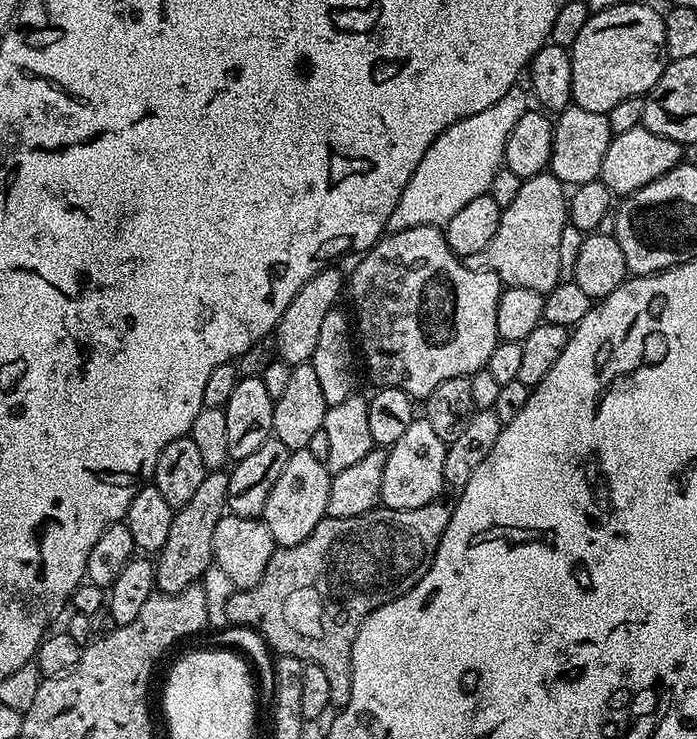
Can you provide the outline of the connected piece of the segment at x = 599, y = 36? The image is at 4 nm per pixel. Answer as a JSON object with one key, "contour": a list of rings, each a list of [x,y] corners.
{"contour":[[[618,2],[614,6],[604,8],[600,12],[592,12],[582,30],[578,33],[570,47],[572,54],[572,104],[582,110],[594,110],[607,113],[631,96],[645,97],[655,86],[658,78],[662,78],[664,67],[670,63],[666,50],[666,26],[661,9],[651,8],[648,4],[624,4]]]}

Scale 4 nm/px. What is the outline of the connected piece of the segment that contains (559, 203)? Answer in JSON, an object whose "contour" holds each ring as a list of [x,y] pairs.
{"contour":[[[545,170],[522,180],[514,202],[501,211],[498,231],[482,254],[483,267],[493,272],[501,285],[547,294],[562,280],[559,274],[559,246],[562,230],[568,225],[568,196],[565,185],[558,177]]]}

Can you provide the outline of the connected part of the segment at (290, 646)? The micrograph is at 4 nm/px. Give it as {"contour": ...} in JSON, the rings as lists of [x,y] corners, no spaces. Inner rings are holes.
{"contour":[[[437,498],[430,501],[426,506],[418,506],[414,510],[394,510],[393,508],[377,506],[366,514],[358,514],[358,518],[325,516],[318,522],[318,526],[314,526],[314,530],[310,530],[310,538],[302,538],[302,542],[298,542],[298,546],[277,547],[276,551],[272,553],[270,562],[266,562],[266,574],[262,574],[262,578],[253,588],[236,590],[233,593],[229,601],[226,602],[226,618],[229,625],[235,626],[237,624],[240,628],[253,628],[273,648],[273,653],[293,656],[304,661],[305,664],[322,666],[322,671],[330,682],[332,704],[336,706],[348,704],[350,702],[350,690],[352,689],[352,651],[360,623],[374,610],[378,610],[378,606],[386,606],[386,602],[394,602],[394,598],[409,592],[424,577],[434,554],[438,550],[438,542],[442,542],[442,534],[452,517],[451,507],[447,503],[444,505],[442,501],[443,499]]]}

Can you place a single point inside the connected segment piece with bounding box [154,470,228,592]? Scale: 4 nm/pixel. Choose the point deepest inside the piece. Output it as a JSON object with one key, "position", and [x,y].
{"position":[188,552]}

